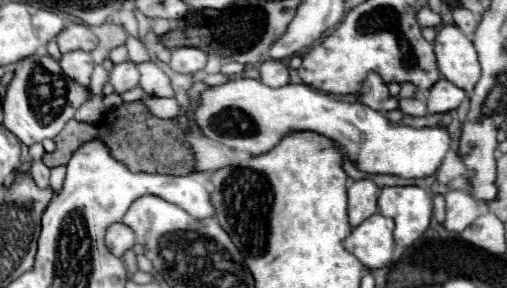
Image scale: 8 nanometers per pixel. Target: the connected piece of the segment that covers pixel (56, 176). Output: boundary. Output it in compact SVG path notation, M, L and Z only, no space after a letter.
M63 166L53 168L53 170L51 170L51 188L53 188L55 194L61 190L63 180L65 180L65 168L63 168Z

